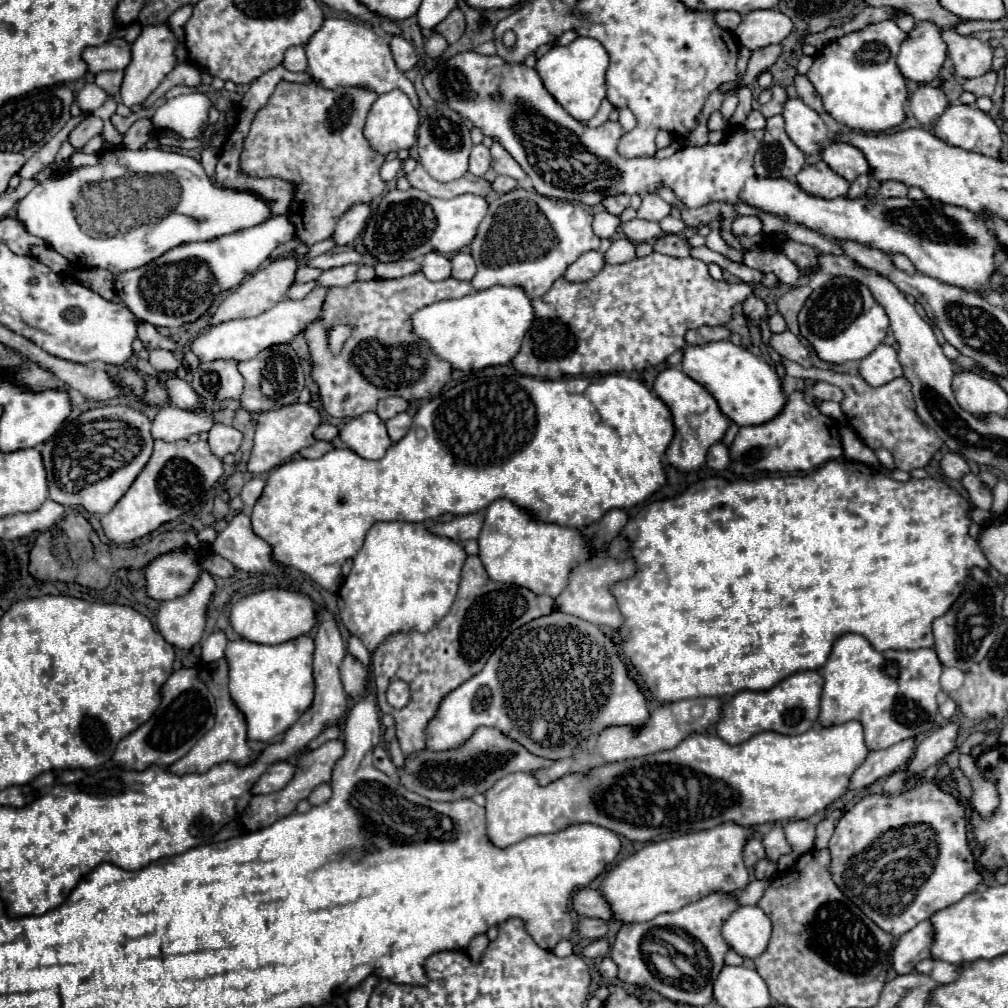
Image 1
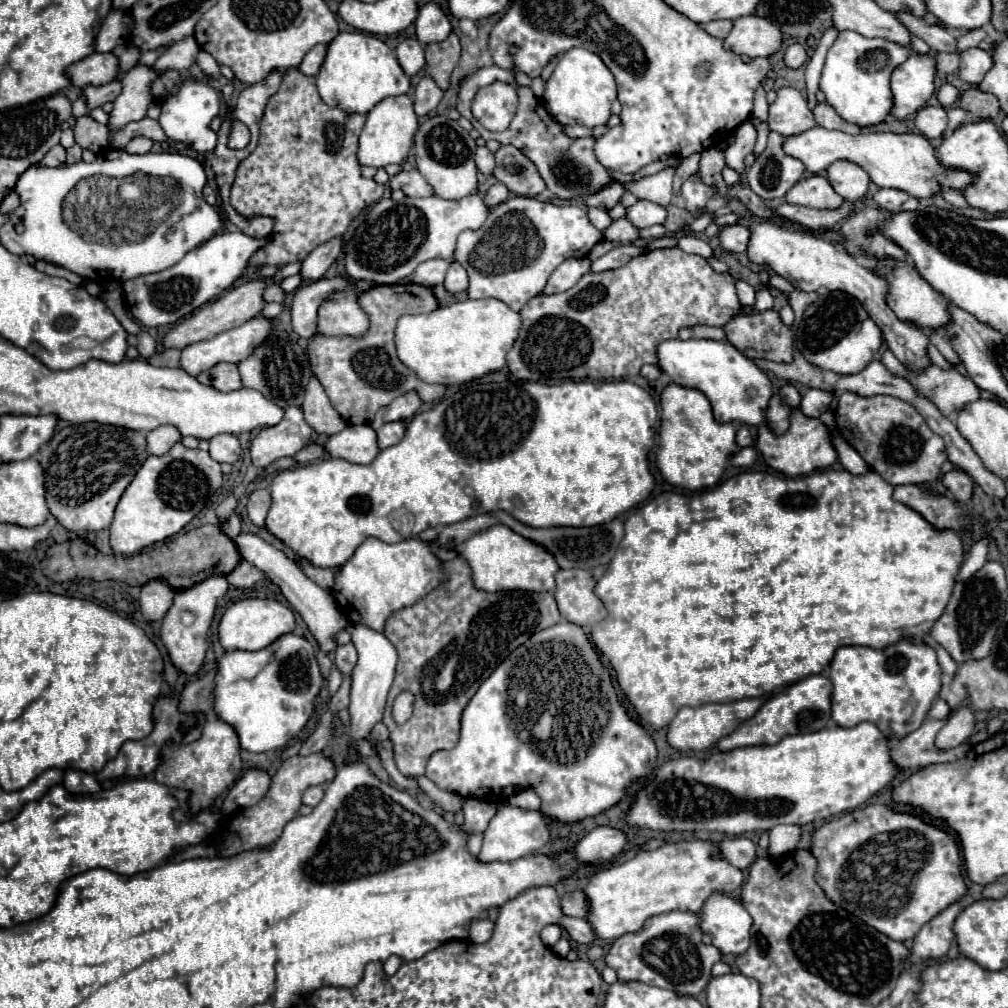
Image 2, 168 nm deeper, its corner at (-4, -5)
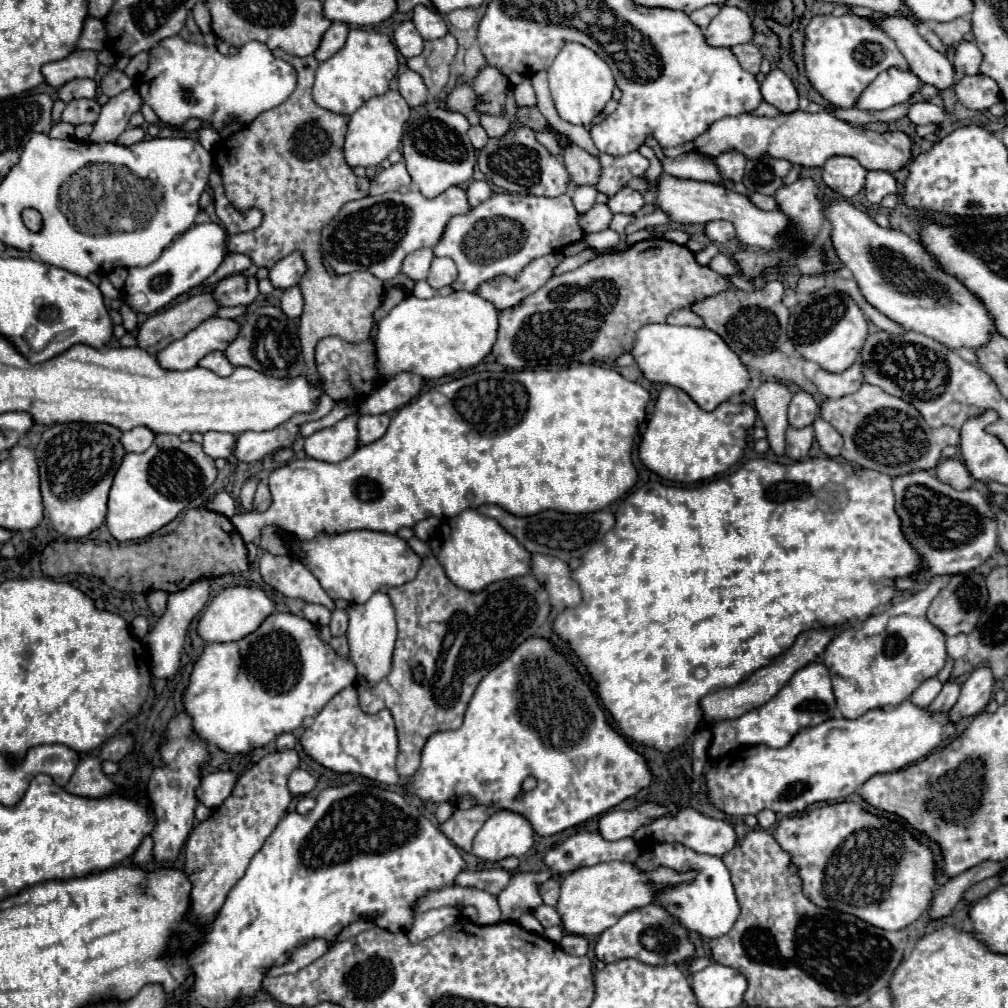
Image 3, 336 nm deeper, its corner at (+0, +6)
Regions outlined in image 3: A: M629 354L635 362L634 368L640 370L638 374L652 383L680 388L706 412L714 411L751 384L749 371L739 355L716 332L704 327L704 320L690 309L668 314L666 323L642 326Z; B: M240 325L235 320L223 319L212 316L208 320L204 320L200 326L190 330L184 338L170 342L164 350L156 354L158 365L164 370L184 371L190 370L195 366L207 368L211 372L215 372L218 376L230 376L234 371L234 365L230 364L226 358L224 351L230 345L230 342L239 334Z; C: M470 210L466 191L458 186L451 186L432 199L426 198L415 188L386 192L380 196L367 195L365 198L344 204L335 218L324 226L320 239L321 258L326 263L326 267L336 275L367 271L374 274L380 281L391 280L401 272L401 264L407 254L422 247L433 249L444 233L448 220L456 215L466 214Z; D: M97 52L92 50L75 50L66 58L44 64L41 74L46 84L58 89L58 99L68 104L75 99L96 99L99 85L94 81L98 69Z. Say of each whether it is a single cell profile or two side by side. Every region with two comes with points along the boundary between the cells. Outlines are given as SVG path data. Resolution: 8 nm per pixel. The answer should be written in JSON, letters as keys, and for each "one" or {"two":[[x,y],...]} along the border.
{"A":{"two":[[666,323],[685,325],[703,327]]},"B":{"two":[[223,351],[210,351],[197,364]]},"C":"one","D":{"two":[[93,79],[71,79],[58,89]]}}

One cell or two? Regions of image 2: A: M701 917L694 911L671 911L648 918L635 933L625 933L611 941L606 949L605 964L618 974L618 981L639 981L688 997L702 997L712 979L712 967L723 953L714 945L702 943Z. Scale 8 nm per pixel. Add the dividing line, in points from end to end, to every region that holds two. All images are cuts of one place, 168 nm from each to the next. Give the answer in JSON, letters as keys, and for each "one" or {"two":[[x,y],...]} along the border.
{"A":"one"}

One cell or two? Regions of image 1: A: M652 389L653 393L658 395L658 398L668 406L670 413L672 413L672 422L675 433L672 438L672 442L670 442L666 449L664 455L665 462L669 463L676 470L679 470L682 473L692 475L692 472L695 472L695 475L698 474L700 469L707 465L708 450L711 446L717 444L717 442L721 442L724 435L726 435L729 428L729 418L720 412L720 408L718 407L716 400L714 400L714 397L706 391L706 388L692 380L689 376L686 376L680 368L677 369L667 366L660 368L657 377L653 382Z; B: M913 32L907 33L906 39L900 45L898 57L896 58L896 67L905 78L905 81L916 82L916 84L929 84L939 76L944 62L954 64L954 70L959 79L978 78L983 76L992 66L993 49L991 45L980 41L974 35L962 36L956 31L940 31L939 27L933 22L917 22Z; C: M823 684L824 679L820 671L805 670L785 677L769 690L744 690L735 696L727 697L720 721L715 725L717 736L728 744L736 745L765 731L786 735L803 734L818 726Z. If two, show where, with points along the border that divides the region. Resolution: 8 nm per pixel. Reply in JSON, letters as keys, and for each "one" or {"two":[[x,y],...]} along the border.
{"A":"one","B":{"two":[[941,31],[941,39],[945,44],[945,54],[948,61]]},"C":"one"}

